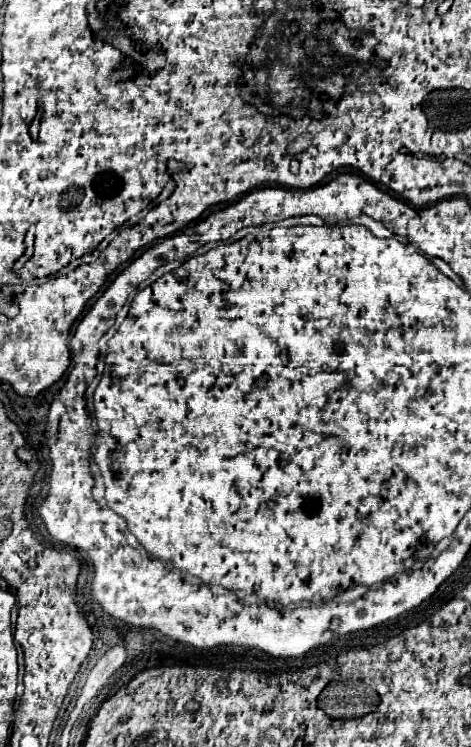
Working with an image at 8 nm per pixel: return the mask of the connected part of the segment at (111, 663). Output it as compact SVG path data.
M116 645L116 647L108 649L108 651L96 661L96 665L92 667L92 671L90 671L88 677L86 677L86 683L84 683L82 693L80 693L80 697L78 697L76 709L70 713L69 719L66 722L68 725L73 726L82 712L84 703L90 701L90 699L98 693L98 689L110 679L110 675L112 675L116 669L122 667L124 661L126 661L126 649L124 649L122 645Z

